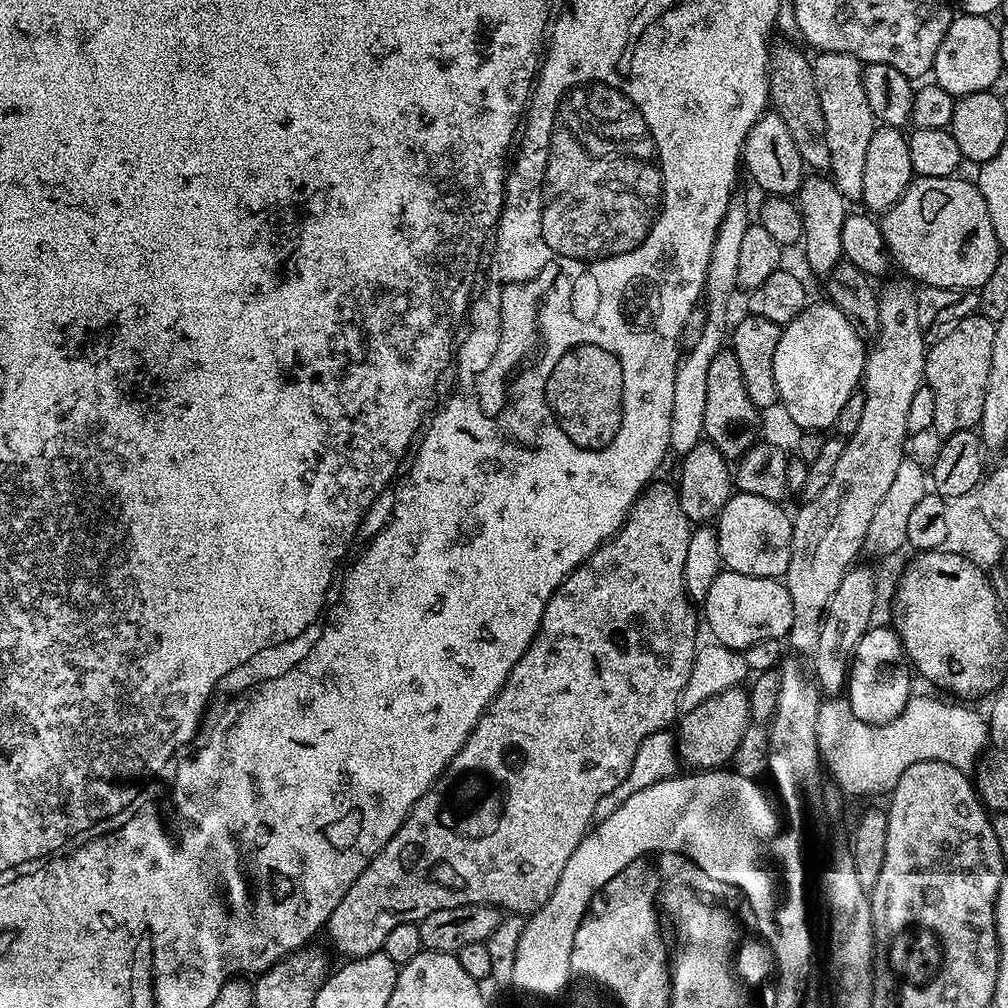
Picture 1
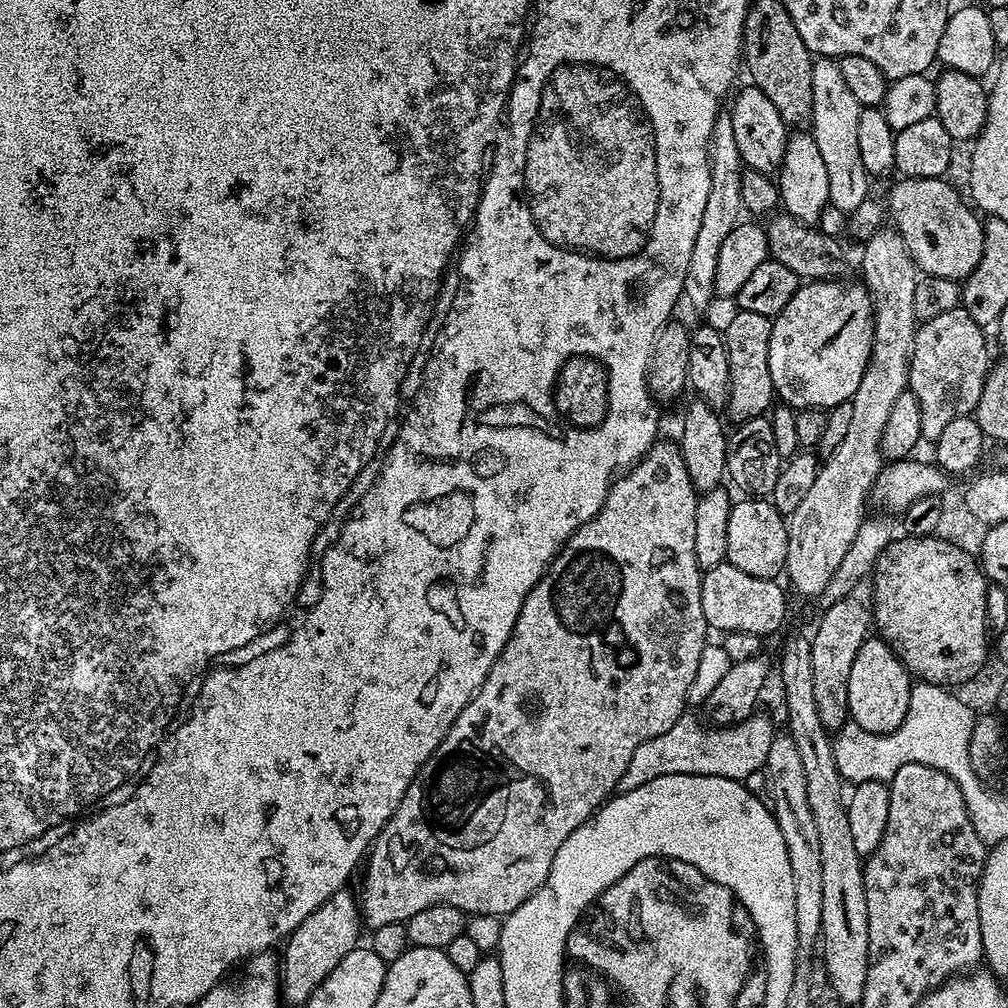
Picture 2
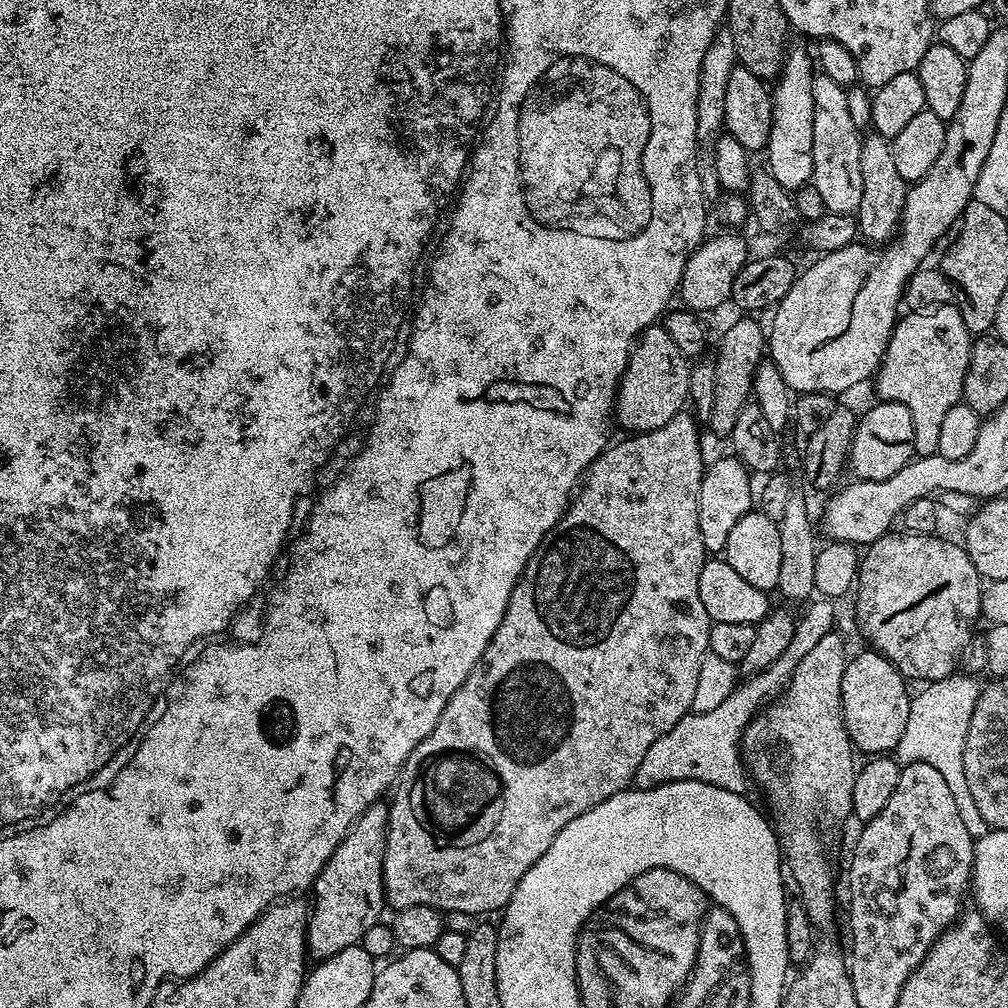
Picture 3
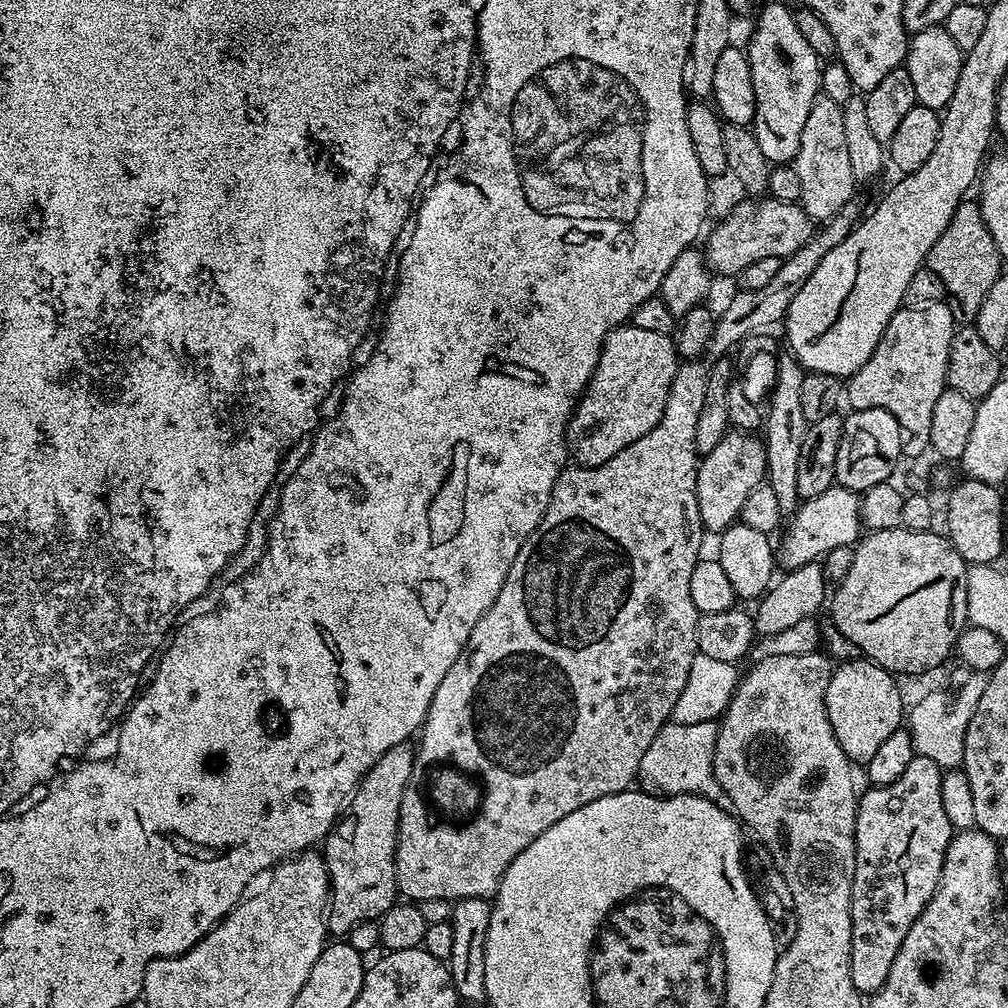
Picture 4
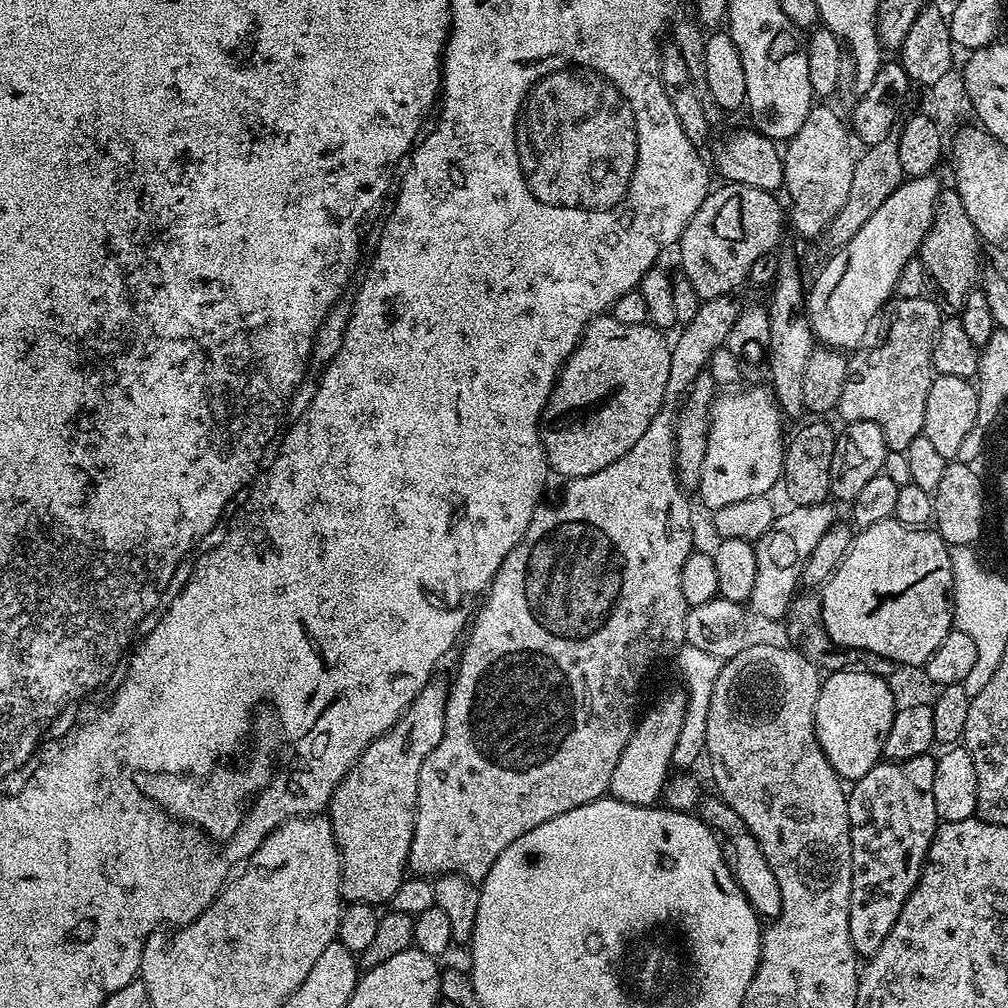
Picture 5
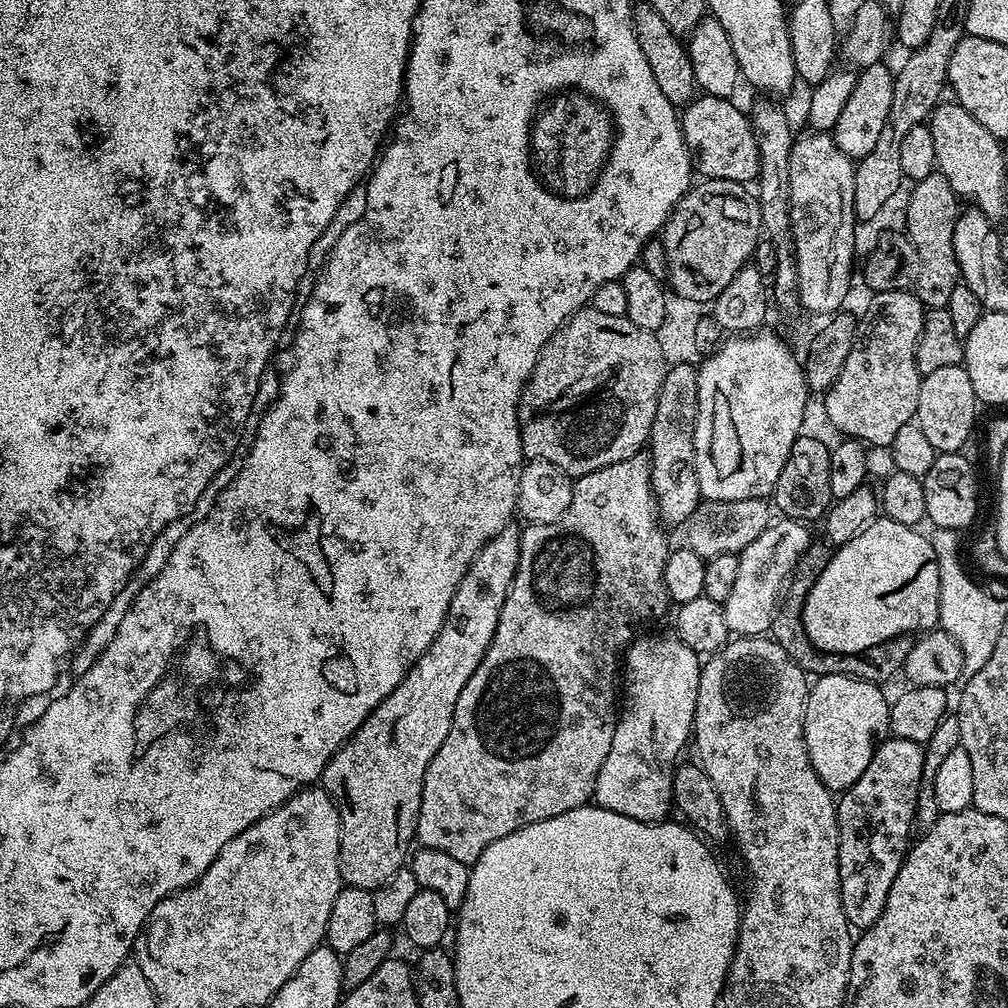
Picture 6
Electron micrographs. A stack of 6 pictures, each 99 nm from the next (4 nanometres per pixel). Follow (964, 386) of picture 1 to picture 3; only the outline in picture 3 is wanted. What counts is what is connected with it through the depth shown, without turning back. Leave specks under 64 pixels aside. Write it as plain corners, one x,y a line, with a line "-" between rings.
955,303
929,312
908,312
897,319
884,357
876,370
877,397
902,402
914,418
916,456
938,453
938,437
950,406
961,403
964,383
972,361
973,335
962,322
962,311

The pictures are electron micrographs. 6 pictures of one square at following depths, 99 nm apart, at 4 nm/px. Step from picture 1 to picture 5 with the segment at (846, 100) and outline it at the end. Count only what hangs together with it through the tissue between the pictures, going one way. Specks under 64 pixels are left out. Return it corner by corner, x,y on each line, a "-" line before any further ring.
817,103
808,111
806,122
802,122
798,134
786,141
782,152
790,224
804,236
819,237
834,218
834,214
842,210
842,202
846,202
846,193
850,191
850,178
854,178
856,165
856,156
852,152
853,141
845,121
844,124
840,121
841,113
835,107
827,108
824,104
827,103

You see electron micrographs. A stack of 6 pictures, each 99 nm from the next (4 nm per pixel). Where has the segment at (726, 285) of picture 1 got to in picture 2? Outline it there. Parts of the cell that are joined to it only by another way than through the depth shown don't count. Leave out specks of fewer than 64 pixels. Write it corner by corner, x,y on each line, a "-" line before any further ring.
721,114
716,117
714,130
708,147
710,158
710,198
706,198
706,210
702,213
702,226
698,226
698,238
694,238
694,251
690,254
690,266
684,283
683,299
689,300
696,308
708,308
716,296
716,271
718,270
718,250
722,242
734,230
742,216
740,195
742,194
742,165
738,145
734,139
732,117

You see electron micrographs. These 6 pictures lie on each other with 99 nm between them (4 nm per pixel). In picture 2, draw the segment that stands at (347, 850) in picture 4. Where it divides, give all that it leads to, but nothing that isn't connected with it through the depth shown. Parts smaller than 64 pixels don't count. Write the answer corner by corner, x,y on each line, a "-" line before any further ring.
348,890
338,891
326,898
326,902
322,902
322,906
318,906
318,910
302,922
302,926
295,928
283,945
280,969
283,1003
307,1005
310,994
318,990
318,986
326,980
326,974
330,974
330,970
334,970
334,966
338,966
338,962
342,962
342,958
346,958
346,954
361,943
360,928
360,901

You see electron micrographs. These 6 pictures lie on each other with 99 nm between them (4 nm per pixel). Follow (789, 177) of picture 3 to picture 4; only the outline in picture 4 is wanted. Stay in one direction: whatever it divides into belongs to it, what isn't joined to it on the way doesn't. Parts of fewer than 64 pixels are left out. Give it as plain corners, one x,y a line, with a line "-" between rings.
768,4
762,8
756,29
746,43
756,103
750,128
769,165
791,165
802,142
802,129
806,127
810,106
814,106
817,96
821,95
822,60
810,50
806,38
798,31
793,9
784,4

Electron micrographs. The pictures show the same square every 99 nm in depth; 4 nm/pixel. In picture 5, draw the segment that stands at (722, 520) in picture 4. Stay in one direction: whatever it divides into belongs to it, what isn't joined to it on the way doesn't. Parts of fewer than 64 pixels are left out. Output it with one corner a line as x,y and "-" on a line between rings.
765,386
765,388
748,388
745,392
740,392
737,396
723,396
723,394
717,395
712,401
712,413
708,419
708,441
706,442
706,462
702,466
702,474
700,475
700,487
698,489
698,495
704,499
704,504
708,507
708,510
715,510
722,506
730,506
730,502
742,502
746,498
751,496
763,496
771,493
772,487
777,487
778,481
781,479
784,471
784,452
786,445
786,433
784,434
784,423
786,423
785,417
780,411
778,402
776,401
776,393
771,387

